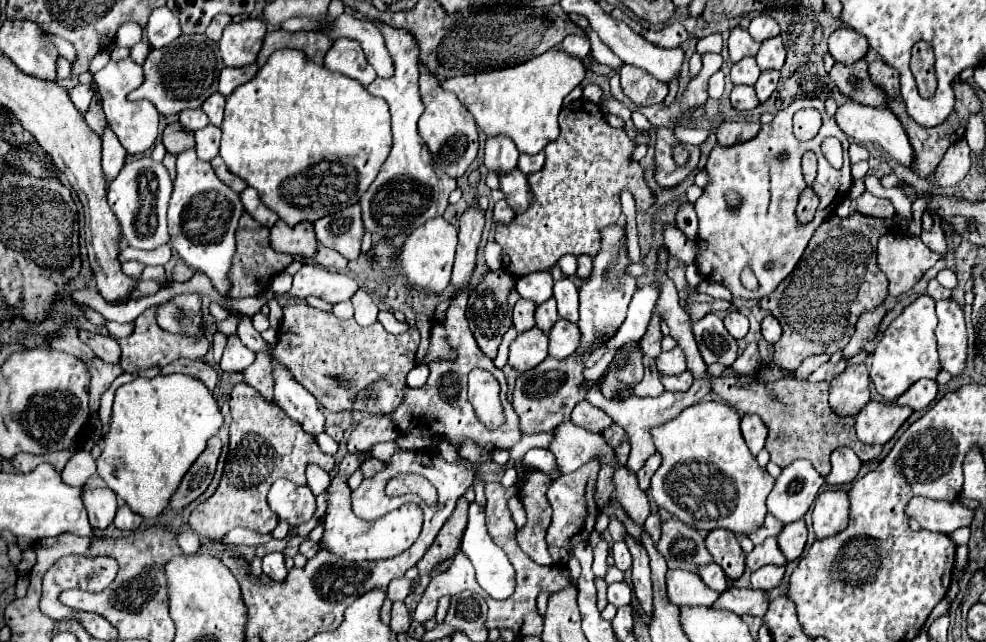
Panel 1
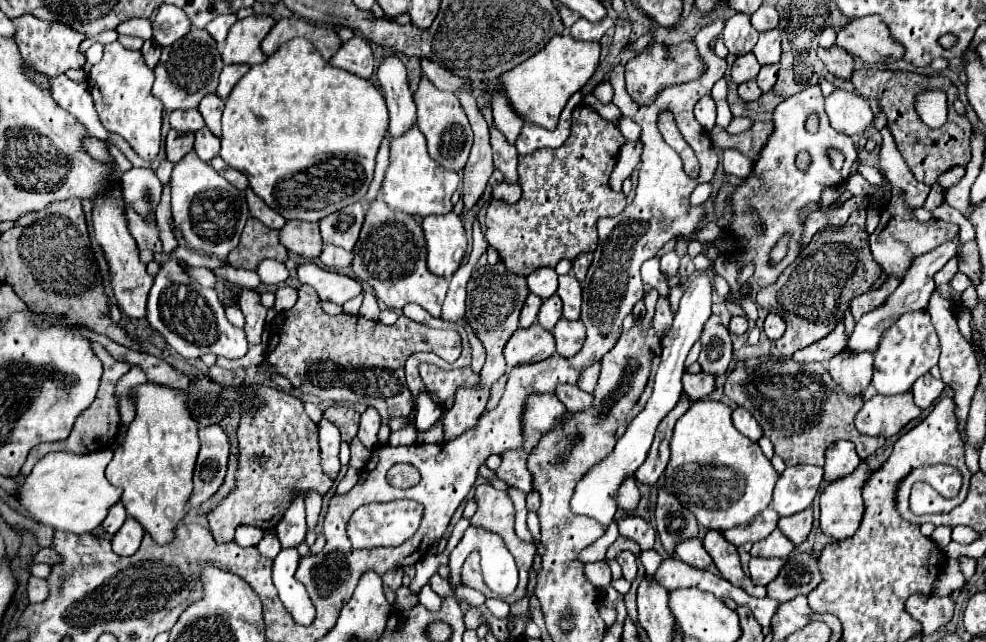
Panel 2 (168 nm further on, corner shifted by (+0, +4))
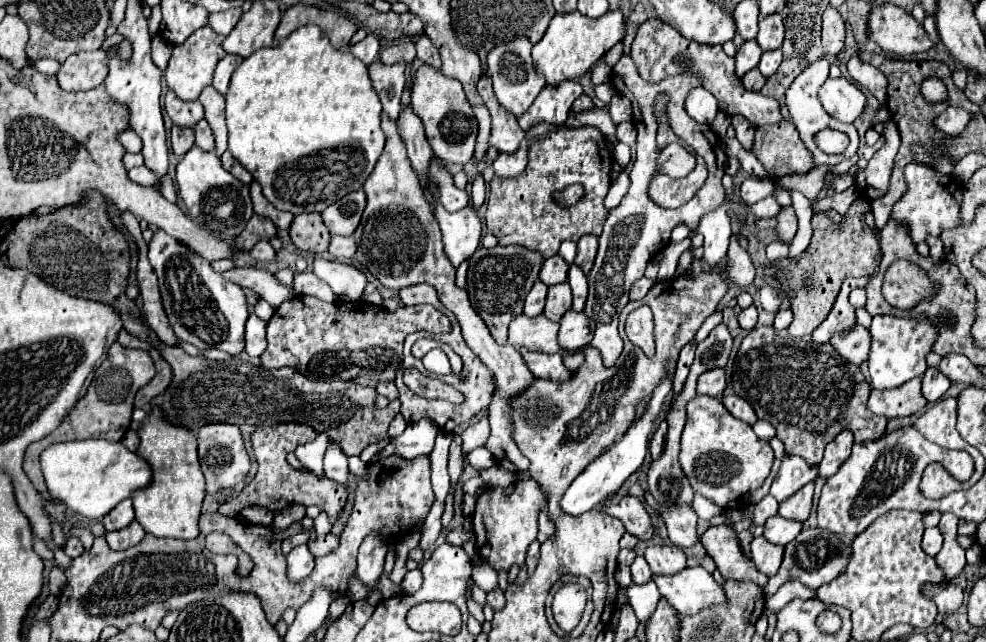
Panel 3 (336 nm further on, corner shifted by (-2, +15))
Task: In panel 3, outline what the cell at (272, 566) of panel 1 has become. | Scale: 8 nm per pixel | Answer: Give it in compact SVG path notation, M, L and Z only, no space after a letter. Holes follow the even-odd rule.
M302 544L302 546L296 546L288 556L286 556L286 562L288 562L288 580L292 584L300 584L302 580L306 580L306 576L310 576L312 568L314 568L314 556L310 554L308 546Z

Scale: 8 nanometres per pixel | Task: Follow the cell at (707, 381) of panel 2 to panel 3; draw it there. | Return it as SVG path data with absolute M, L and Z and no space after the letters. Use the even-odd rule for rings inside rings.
M714 368L714 370L706 370L700 378L698 378L698 394L706 394L706 396L720 396L726 388L726 378L724 378L724 370L722 368Z

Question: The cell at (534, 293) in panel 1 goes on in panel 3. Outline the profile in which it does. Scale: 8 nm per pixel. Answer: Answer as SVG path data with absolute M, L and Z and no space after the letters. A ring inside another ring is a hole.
M552 256L552 258L546 258L544 264L542 264L542 270L540 270L540 280L546 284L546 286L554 286L556 282L564 282L566 280L566 274L568 274L568 264L560 258L560 256Z

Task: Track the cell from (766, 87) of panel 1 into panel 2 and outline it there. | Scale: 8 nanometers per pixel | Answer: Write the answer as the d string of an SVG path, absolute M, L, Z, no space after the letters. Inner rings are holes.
M764 65L762 69L760 69L760 73L758 73L758 77L756 77L756 83L758 83L758 87L766 93L766 91L770 91L772 89L772 85L776 83L776 71L778 71L780 67L778 65Z

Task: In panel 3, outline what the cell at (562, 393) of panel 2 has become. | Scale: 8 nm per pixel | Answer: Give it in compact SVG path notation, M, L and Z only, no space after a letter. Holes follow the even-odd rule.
M520 348L530 372L536 378L552 380L552 382L566 382L572 380L572 372L564 366L560 354L542 354L542 352L530 352L526 348Z

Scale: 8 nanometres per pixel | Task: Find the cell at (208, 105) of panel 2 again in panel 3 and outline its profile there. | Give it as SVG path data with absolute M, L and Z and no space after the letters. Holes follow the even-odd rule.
M212 86L204 88L200 98L198 98L206 110L206 120L214 132L216 138L216 154L222 156L222 152L226 150L226 122L224 122L224 96L214 90Z

